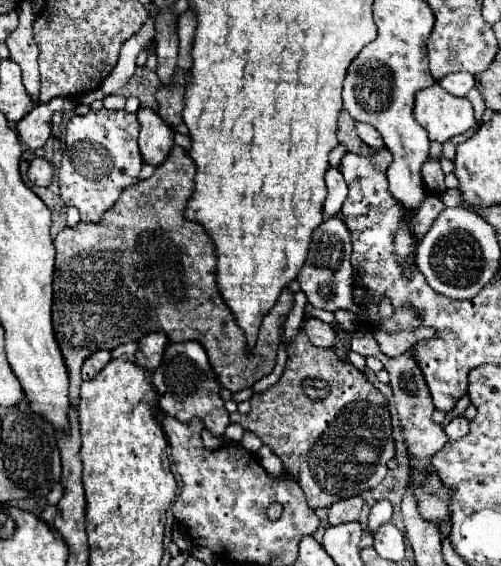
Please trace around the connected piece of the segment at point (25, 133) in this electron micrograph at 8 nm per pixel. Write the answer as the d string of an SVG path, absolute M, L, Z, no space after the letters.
M55 97L49 103L37 105L29 115L25 115L17 123L17 133L19 133L21 141L31 151L43 147L45 141L51 135L53 113L57 113L57 111L73 111L73 109L75 109L75 103L71 99L63 99L63 97Z

